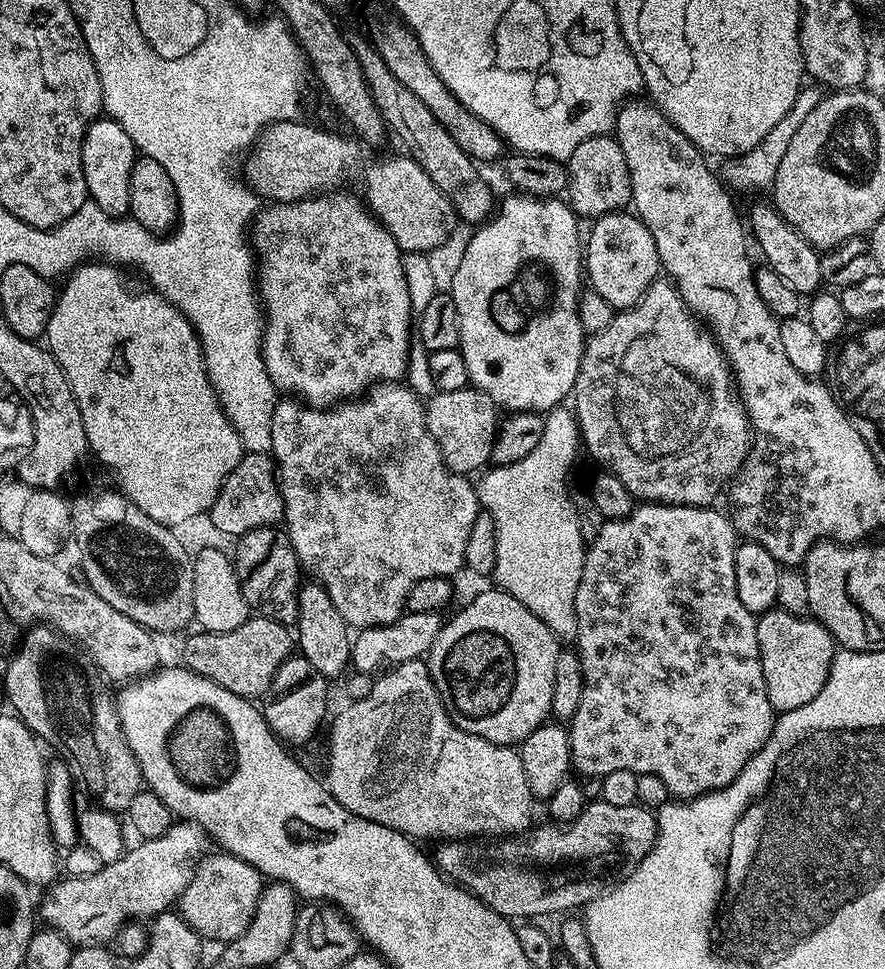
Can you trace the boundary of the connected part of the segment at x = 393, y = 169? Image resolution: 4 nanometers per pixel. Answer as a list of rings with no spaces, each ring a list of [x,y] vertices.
[[[407,154],[372,164],[365,170],[362,200],[404,254],[432,254],[435,248],[447,242],[452,227],[458,224],[456,209],[451,202],[438,186],[434,186],[434,182],[430,182],[426,170],[422,170],[422,166],[415,164]]]

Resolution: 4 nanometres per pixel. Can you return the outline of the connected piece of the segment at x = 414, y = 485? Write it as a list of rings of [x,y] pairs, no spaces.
[[[380,386],[369,391],[363,398],[336,405],[335,408],[310,408],[296,398],[284,398],[279,401],[274,410],[274,418],[270,426],[272,439],[271,457],[278,473],[280,498],[284,503],[283,527],[290,538],[296,558],[301,569],[308,572],[315,583],[324,588],[334,602],[338,614],[353,629],[381,628],[384,624],[392,624],[400,619],[405,611],[408,595],[418,582],[426,582],[428,578],[452,578],[455,572],[465,567],[467,542],[474,527],[477,516],[481,515],[480,499],[476,497],[473,481],[467,475],[449,472],[444,465],[438,446],[426,426],[424,417],[425,405],[407,386]]]

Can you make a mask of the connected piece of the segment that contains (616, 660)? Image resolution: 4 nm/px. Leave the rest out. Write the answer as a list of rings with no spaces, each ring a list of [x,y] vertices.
[[[641,503],[633,507],[632,512],[621,520],[609,520],[604,522],[598,536],[587,547],[584,553],[584,565],[582,566],[582,582],[578,582],[578,594],[574,598],[574,610],[578,618],[578,630],[574,637],[574,651],[582,662],[582,702],[578,702],[578,710],[573,714],[570,723],[567,725],[568,741],[572,751],[572,768],[580,771],[584,776],[612,776],[615,772],[632,772],[631,774],[643,774],[649,772],[654,774],[654,778],[662,778],[666,782],[669,793],[673,797],[684,802],[691,802],[698,796],[705,796],[708,792],[718,792],[732,784],[742,769],[751,762],[757,752],[764,749],[764,743],[770,738],[772,728],[778,719],[777,713],[770,706],[770,698],[766,694],[766,682],[762,674],[762,662],[760,661],[760,651],[758,650],[758,630],[756,629],[757,617],[746,606],[742,606],[742,598],[738,598],[738,586],[736,585],[736,549],[738,547],[738,533],[736,527],[727,515],[715,512],[715,507],[706,508],[684,508],[680,504],[650,504]]]

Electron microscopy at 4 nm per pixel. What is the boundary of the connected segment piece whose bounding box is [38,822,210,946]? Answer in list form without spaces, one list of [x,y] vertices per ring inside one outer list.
[[[173,822],[170,830],[153,840],[140,840],[137,848],[129,847],[119,860],[100,866],[89,876],[72,876],[69,880],[57,879],[44,893],[44,901],[39,901],[38,916],[47,927],[53,928],[73,946],[85,944],[107,945],[115,941],[121,927],[129,922],[144,922],[160,912],[169,911],[179,901],[186,890],[197,864],[209,851],[210,837],[197,824]]]

